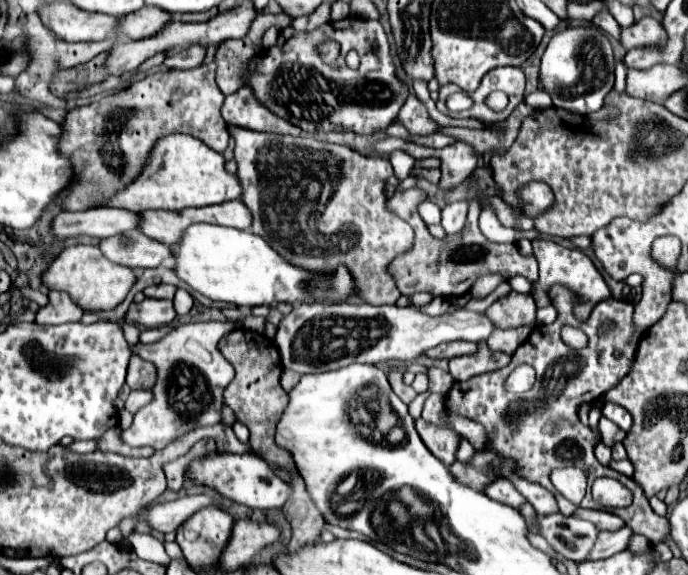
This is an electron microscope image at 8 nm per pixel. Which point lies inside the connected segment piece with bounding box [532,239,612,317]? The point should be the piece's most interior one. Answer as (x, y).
(558, 266)

